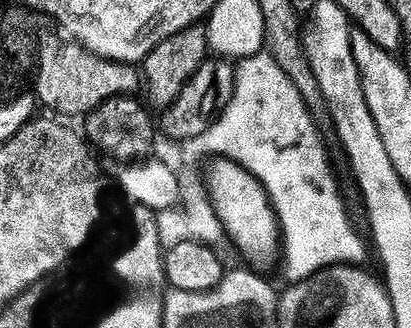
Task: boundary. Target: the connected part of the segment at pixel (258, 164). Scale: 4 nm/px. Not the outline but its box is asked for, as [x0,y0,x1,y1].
[150,54,365,282]

